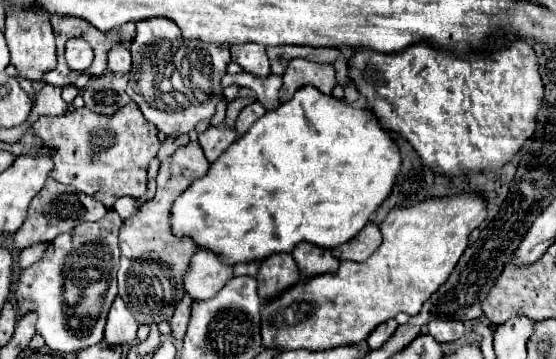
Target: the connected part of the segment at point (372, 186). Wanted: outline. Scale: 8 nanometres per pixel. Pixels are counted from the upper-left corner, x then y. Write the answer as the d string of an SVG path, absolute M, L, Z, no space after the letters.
M304 86L298 88L294 98L290 102L284 102L278 106L278 110L266 112L262 118L258 118L250 130L238 138L232 146L228 146L228 150L210 166L208 174L198 178L172 206L172 232L176 236L190 236L198 246L204 246L212 252L218 252L226 262L230 264L238 264L238 262L250 262L250 260L262 260L270 254L276 252L292 252L294 246L302 240L308 240L316 246L322 248L336 248L348 240L352 240L352 236L356 236L356 232L360 232L368 222L370 216L378 210L378 206L388 198L388 194L394 188L396 176L400 174L402 168L402 158L400 158L400 148L394 142L394 138L390 136L390 132L386 132L376 114L370 108L352 108L344 98L334 98L328 94L322 94L316 86Z

